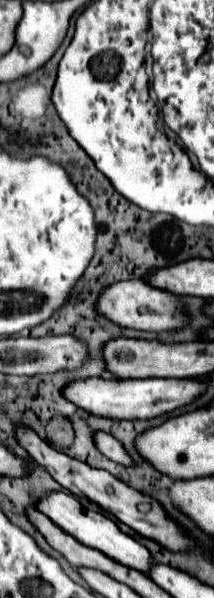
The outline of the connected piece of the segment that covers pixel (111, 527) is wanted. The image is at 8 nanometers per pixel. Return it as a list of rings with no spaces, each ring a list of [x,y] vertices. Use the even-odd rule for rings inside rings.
[[[52,493],[50,497],[40,499],[36,507],[40,511],[44,511],[58,527],[62,527],[66,533],[70,533],[72,537],[76,537],[82,545],[92,547],[92,549],[98,549],[100,553],[108,555],[110,559],[114,559],[114,561],[118,561],[118,563],[122,563],[126,567],[132,567],[132,569],[136,569],[136,571],[140,571],[144,575],[148,575],[150,569],[154,567],[154,559],[152,559],[150,551],[142,543],[138,543],[130,535],[122,533],[116,523],[108,521],[106,515],[102,515],[98,511],[86,509],[80,501],[76,501],[76,497],[66,495],[66,493]]]

